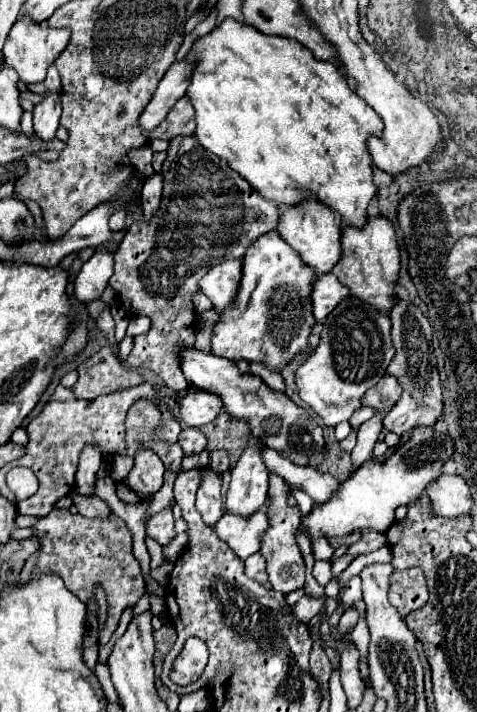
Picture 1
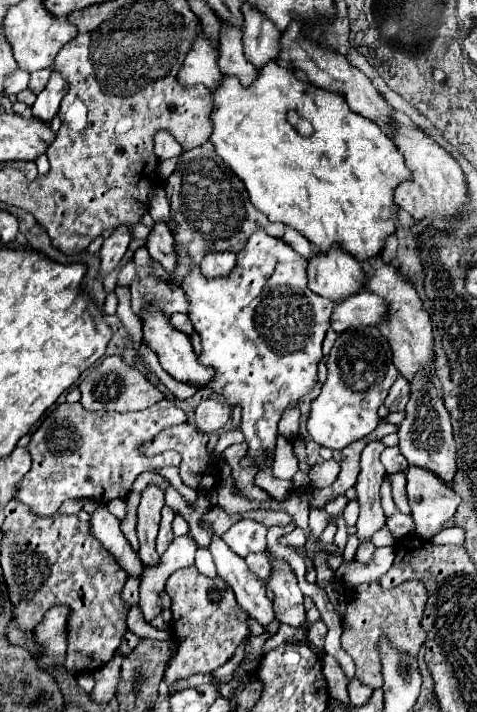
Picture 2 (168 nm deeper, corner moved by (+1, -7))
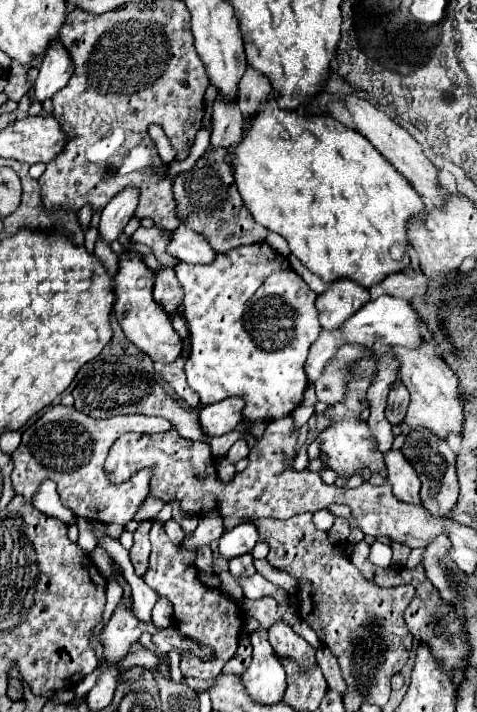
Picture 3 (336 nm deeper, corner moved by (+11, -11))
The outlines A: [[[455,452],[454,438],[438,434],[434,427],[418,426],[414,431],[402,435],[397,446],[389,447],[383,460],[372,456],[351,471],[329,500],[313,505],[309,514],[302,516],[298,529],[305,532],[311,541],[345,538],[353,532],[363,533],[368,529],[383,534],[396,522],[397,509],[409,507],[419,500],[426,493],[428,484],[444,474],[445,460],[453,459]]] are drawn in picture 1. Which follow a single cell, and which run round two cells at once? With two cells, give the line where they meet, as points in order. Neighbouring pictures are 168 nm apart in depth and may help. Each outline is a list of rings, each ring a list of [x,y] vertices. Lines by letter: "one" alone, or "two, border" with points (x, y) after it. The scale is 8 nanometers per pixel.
A: one

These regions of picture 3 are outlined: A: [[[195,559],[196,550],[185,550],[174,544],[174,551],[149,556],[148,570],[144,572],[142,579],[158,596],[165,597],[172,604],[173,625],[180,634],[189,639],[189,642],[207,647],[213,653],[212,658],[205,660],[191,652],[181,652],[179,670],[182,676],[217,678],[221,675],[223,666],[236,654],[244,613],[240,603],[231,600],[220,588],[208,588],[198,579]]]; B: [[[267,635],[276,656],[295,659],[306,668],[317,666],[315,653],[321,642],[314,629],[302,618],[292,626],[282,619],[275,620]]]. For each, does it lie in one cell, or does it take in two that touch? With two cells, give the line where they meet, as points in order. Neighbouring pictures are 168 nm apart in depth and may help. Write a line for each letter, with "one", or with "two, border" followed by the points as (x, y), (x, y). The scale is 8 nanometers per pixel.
A: one
B: two, border (292, 626), (303, 638), (315, 650)

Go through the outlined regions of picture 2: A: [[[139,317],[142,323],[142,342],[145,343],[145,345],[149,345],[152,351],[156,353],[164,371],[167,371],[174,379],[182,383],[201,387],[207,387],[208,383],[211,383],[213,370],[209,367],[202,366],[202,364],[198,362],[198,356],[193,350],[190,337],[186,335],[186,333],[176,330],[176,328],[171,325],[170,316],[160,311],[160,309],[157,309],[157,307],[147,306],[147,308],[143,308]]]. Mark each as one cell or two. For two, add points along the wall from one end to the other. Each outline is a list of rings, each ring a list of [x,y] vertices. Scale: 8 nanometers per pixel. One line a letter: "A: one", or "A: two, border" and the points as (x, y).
A: one

